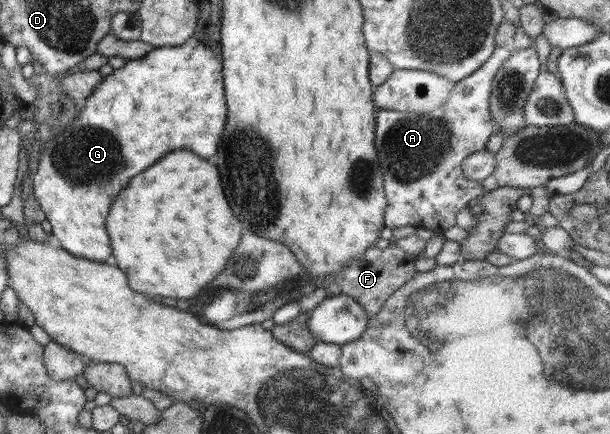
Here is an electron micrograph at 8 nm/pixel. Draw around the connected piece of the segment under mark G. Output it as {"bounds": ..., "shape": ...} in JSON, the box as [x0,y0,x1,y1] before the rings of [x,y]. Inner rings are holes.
{"bounds":[32,37,226,263],"shape":[[[194,37],[188,38],[181,46],[153,49],[142,58],[128,60],[121,68],[102,77],[92,88],[92,94],[80,102],[78,116],[67,128],[54,134],[51,142],[44,142],[32,177],[32,193],[61,250],[86,261],[104,263],[110,256],[110,239],[104,230],[106,210],[132,176],[178,148],[190,150],[198,154],[198,158],[210,158],[216,154],[226,122],[226,100],[220,70],[221,58],[214,55],[204,41],[199,42]]]}

